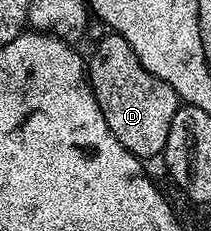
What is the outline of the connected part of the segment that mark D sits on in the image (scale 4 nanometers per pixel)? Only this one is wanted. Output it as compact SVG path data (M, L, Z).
M119 33L105 34L98 46L88 53L88 80L90 90L94 92L96 103L108 123L108 131L120 139L120 143L133 157L147 159L165 154L168 143L168 131L172 131L172 119L180 108L180 98L164 79L152 75L136 59L136 51Z

